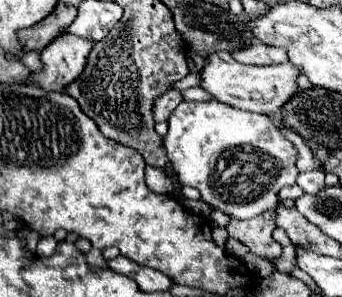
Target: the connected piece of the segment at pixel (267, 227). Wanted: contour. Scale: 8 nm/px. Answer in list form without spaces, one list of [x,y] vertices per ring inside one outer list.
[[[275,211],[261,213],[247,221],[231,219],[231,223],[227,225],[231,237],[239,239],[241,243],[245,243],[251,249],[251,253],[255,253],[257,257],[267,259],[271,263],[275,263],[281,257],[281,245],[271,237],[275,227],[277,227]]]

